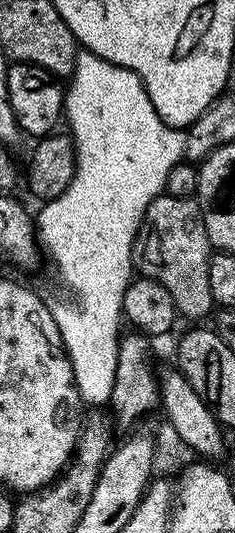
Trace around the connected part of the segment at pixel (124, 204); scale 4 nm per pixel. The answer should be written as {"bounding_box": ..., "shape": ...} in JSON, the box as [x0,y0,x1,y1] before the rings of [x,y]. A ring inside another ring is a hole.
{"bounding_box":[37,51,187,405],"shape":[[[83,51],[81,75],[82,71],[83,107],[87,111],[99,111],[99,135],[74,136],[75,176],[61,197],[46,200],[40,206],[43,208],[39,215],[37,211],[37,238],[46,258],[48,255],[55,262],[60,281],[75,298],[75,307],[71,303],[56,306],[54,313],[63,348],[71,359],[79,398],[84,404],[107,405],[113,393],[113,373],[117,373],[123,298],[133,278],[131,247],[135,244],[135,234],[143,223],[147,206],[164,194],[168,173],[184,158],[187,136],[182,130],[161,121],[157,109],[153,109],[153,101],[149,101],[143,81],[129,69],[113,65],[91,51]]]}

